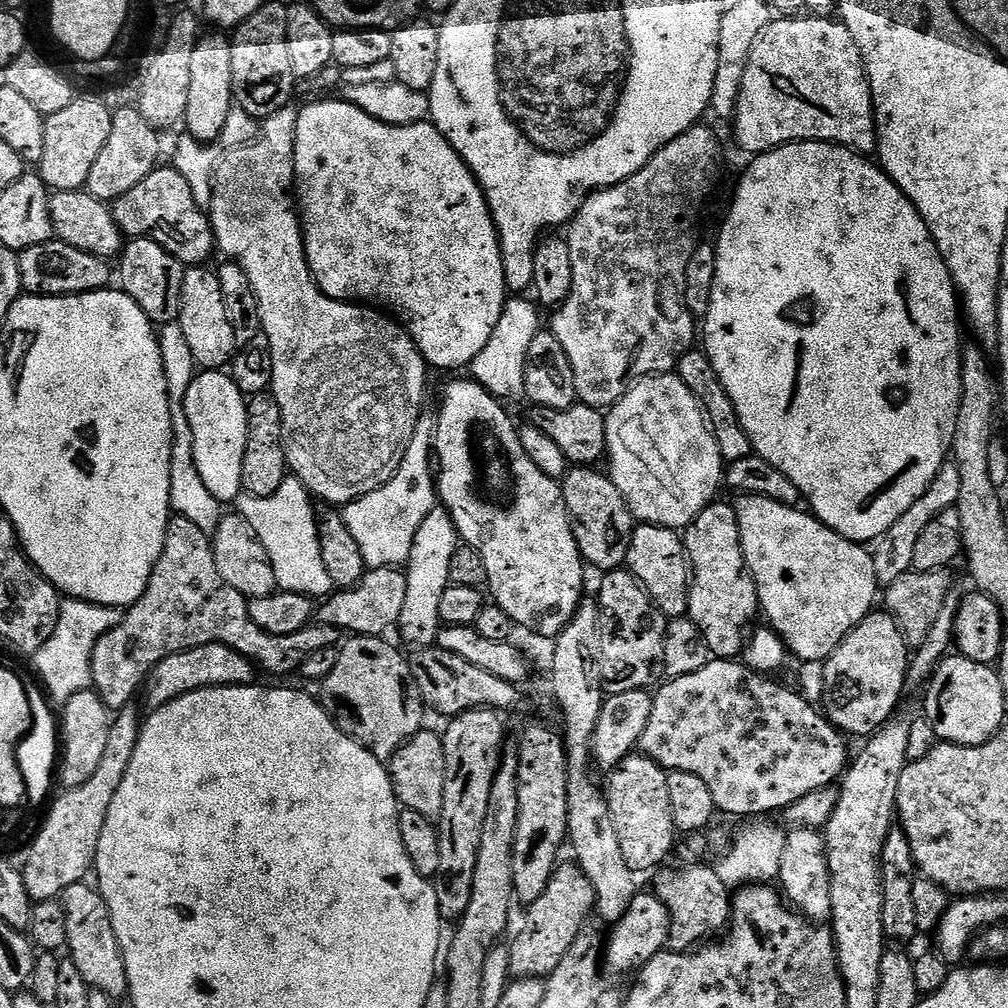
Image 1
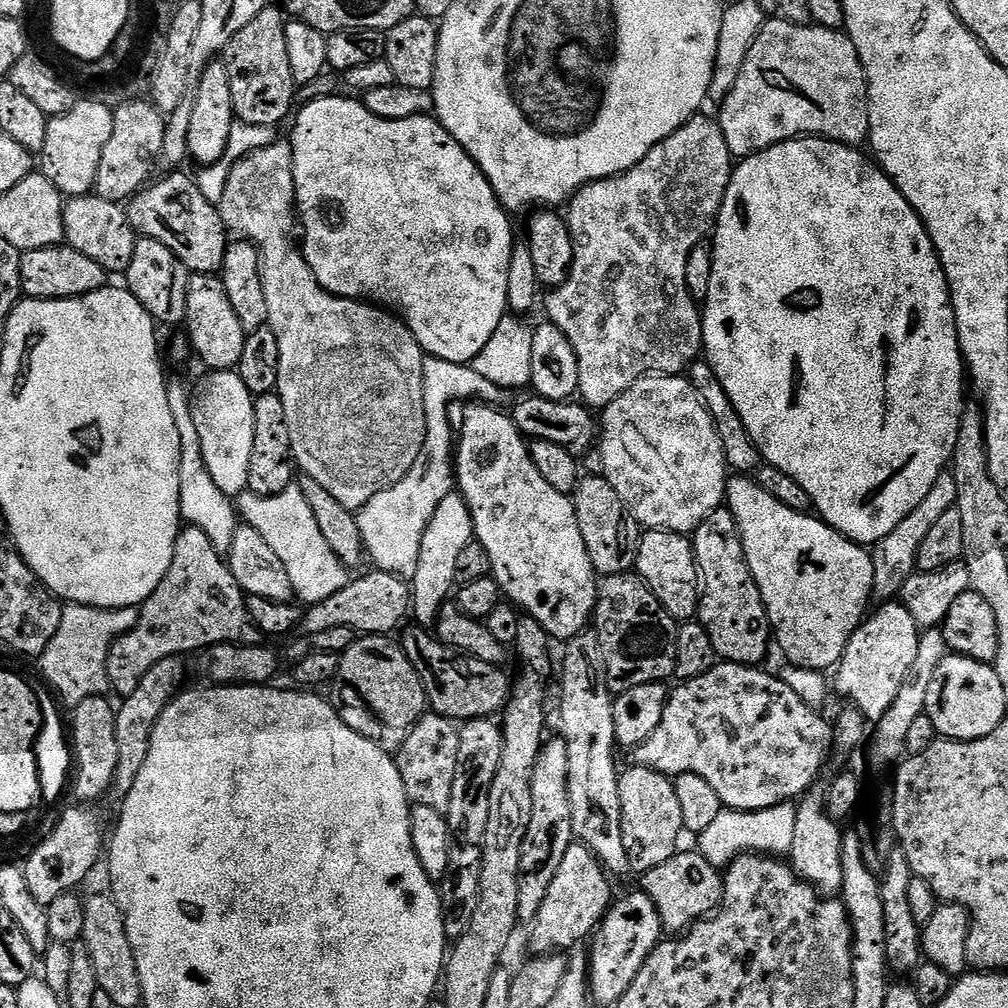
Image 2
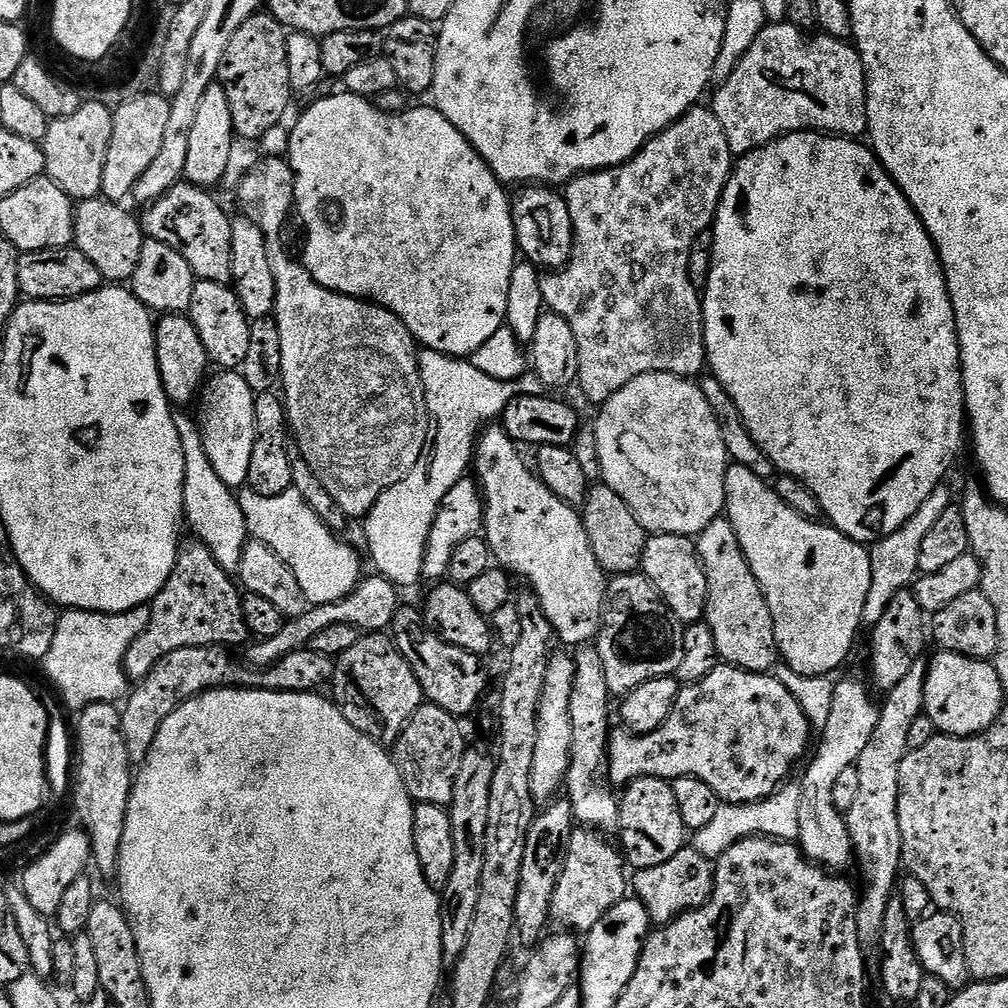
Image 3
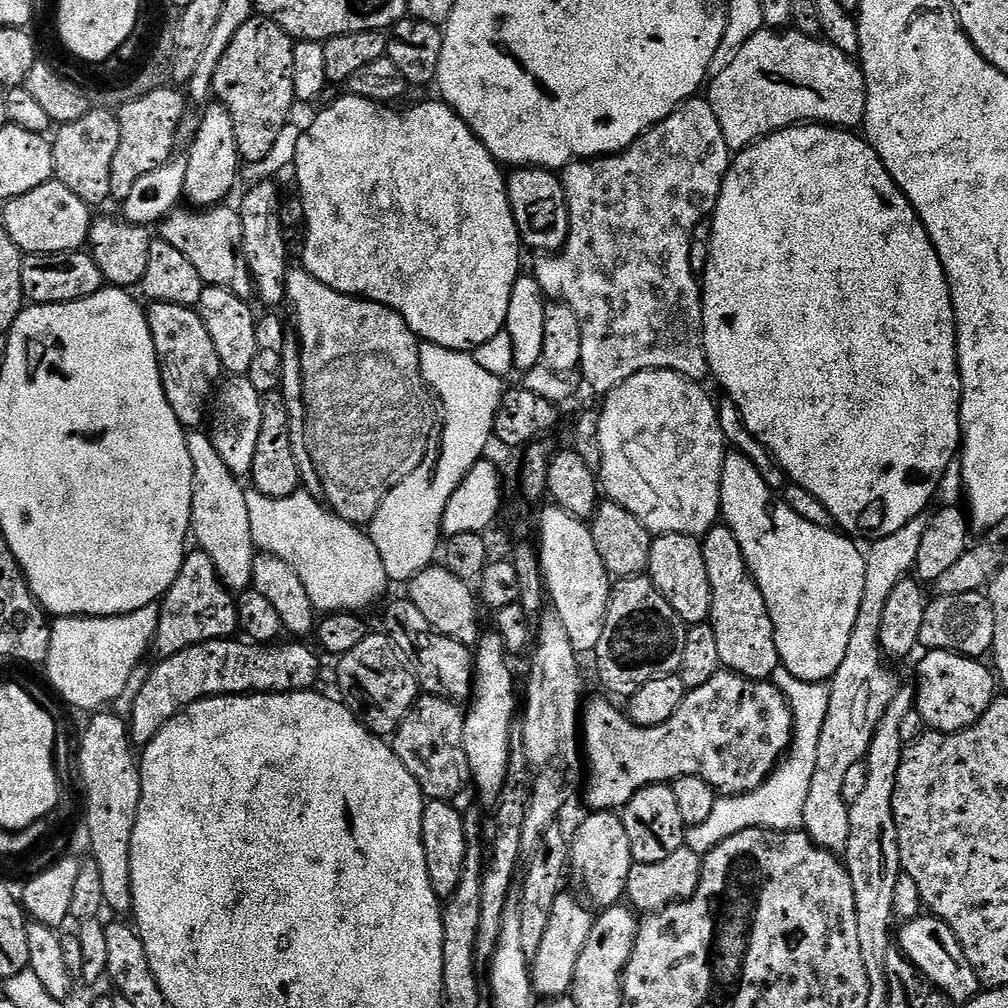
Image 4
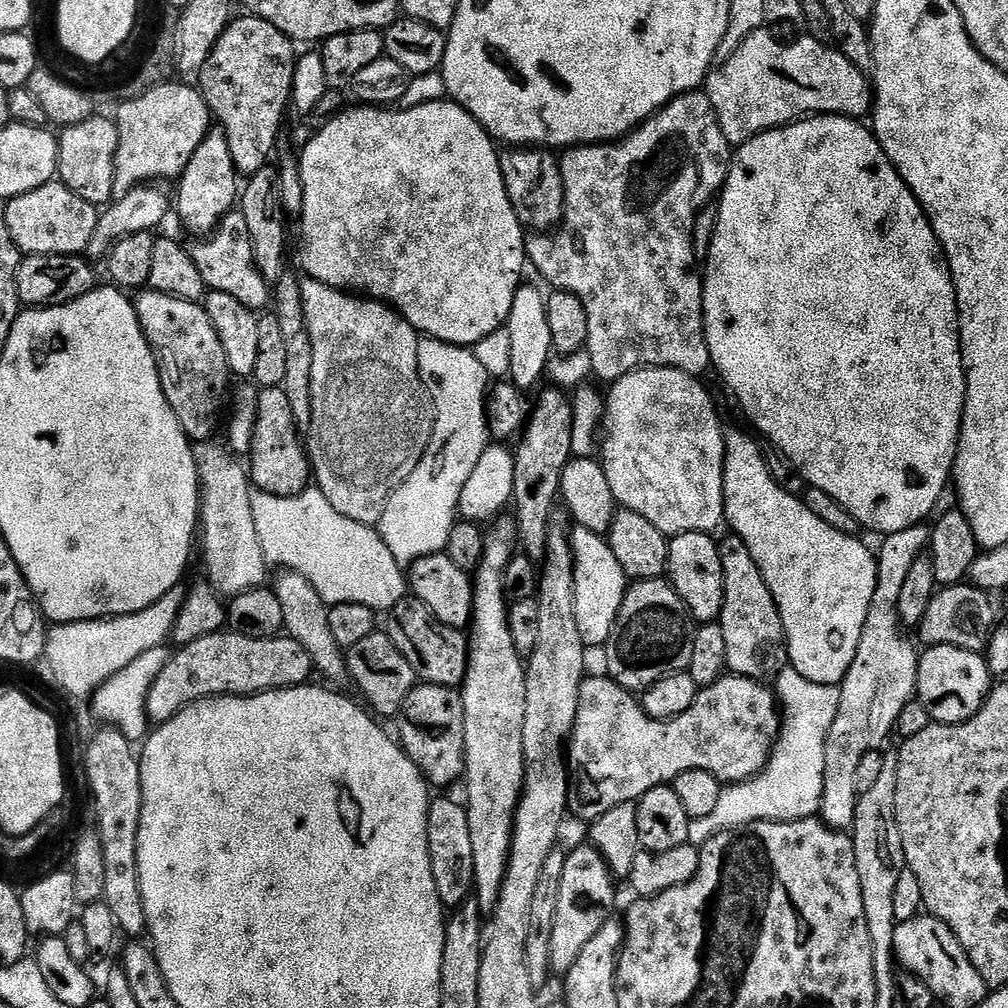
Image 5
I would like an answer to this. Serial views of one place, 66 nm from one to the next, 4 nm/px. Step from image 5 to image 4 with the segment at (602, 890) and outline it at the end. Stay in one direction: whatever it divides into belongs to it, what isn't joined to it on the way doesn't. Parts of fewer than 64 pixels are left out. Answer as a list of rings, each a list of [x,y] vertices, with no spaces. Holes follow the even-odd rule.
[[[561,892],[554,902],[552,917],[550,922],[546,922],[546,935],[542,937],[542,946],[538,946],[538,954],[530,958],[532,990],[540,998],[559,998],[571,993],[574,970],[578,970],[578,958],[582,955],[582,946],[586,946],[586,937],[590,934],[594,919],[594,912],[591,912],[593,909],[583,899],[575,900],[570,892]]]

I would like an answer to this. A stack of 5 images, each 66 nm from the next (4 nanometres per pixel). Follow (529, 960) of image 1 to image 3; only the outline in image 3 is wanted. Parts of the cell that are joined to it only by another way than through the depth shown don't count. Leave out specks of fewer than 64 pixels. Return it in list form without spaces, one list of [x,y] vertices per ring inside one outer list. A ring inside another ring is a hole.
[[[576,826],[572,829],[570,846],[566,854],[566,862],[562,874],[558,878],[558,886],[554,886],[552,898],[553,921],[560,924],[564,930],[571,930],[576,934],[587,934],[618,901],[625,899],[630,892],[630,880],[626,873],[626,861],[621,849],[611,839],[605,838],[601,833]]]

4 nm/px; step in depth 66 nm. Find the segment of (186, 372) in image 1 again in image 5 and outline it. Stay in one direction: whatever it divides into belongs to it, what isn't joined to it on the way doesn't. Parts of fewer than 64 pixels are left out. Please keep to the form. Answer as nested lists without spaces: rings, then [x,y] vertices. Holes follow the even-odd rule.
[[[200,442],[193,447],[192,453],[194,454],[194,462],[198,470],[198,478],[200,479],[200,519],[198,521],[198,540],[199,543],[204,543],[204,572],[206,575],[206,583],[216,591],[216,595],[221,598],[231,598],[238,594],[246,594],[246,590],[254,590],[255,588],[265,587],[266,581],[270,571],[270,565],[264,559],[262,554],[262,542],[258,542],[258,530],[254,530],[254,510],[250,507],[250,494],[253,492],[253,485],[250,483],[250,472],[247,467],[244,468],[239,464],[237,457],[223,443],[216,444],[217,442]]]

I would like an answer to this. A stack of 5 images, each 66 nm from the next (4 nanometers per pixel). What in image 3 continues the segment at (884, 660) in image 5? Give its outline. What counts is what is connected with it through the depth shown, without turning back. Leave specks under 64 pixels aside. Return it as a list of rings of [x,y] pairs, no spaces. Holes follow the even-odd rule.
[[[948,486],[938,487],[934,490],[934,494],[930,494],[930,498],[926,498],[926,502],[922,502],[922,506],[918,506],[918,510],[915,512],[914,518],[910,518],[910,522],[898,526],[898,530],[894,530],[894,534],[877,540],[875,544],[871,545],[870,594],[866,594],[866,606],[862,610],[862,621],[865,625],[876,624],[878,618],[882,618],[882,614],[886,614],[886,606],[890,606],[894,594],[905,591],[917,579],[920,572],[918,553],[922,550],[922,538],[926,538],[926,534],[930,534],[930,529],[938,523],[938,518],[942,518],[942,514],[946,514],[946,510],[953,507],[953,504],[954,496],[952,500],[952,492]],[[860,680],[835,681],[834,706],[830,706],[830,718],[819,733],[820,745],[817,748],[815,745],[807,761],[809,764],[804,772],[804,780],[800,784],[802,806],[798,809],[798,847],[813,864],[829,870],[844,870],[840,868],[851,865],[854,860],[845,813],[834,806],[834,786],[838,783],[838,774],[843,774],[846,769],[856,765],[862,750],[866,750],[866,742],[870,742],[870,734],[874,734],[874,726],[878,726],[880,704],[872,701],[872,696],[868,693],[869,685],[865,684]]]

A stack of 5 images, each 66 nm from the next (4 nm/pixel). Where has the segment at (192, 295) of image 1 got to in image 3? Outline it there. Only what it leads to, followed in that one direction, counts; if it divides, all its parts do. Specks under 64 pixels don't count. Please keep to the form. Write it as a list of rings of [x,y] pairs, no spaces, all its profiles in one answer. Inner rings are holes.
[[[197,280],[186,314],[194,322],[194,330],[198,330],[202,346],[206,346],[209,361],[220,370],[239,369],[250,347],[252,321],[244,312],[244,307],[240,305],[236,289],[227,284]]]

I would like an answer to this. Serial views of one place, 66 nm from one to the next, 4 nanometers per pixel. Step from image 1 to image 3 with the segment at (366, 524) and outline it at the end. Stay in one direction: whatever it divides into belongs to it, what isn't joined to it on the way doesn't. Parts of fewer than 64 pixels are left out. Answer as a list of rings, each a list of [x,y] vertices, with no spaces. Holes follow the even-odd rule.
[[[429,348],[420,352],[420,377],[430,413],[430,443],[420,455],[418,466],[414,466],[398,486],[390,486],[366,517],[368,548],[376,563],[375,571],[400,590],[421,582],[423,556],[435,515],[454,484],[469,475],[482,429],[491,425],[495,416],[497,419],[503,414],[511,400],[529,391],[527,379],[490,378],[490,374],[482,374],[471,359],[447,356]]]

